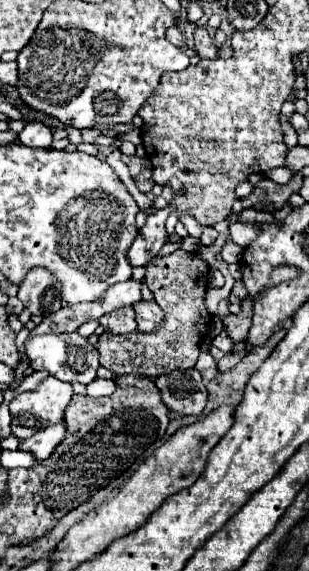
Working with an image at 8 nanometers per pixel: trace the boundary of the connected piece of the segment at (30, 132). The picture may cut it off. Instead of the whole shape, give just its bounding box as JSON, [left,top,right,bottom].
[18,121,52,149]

